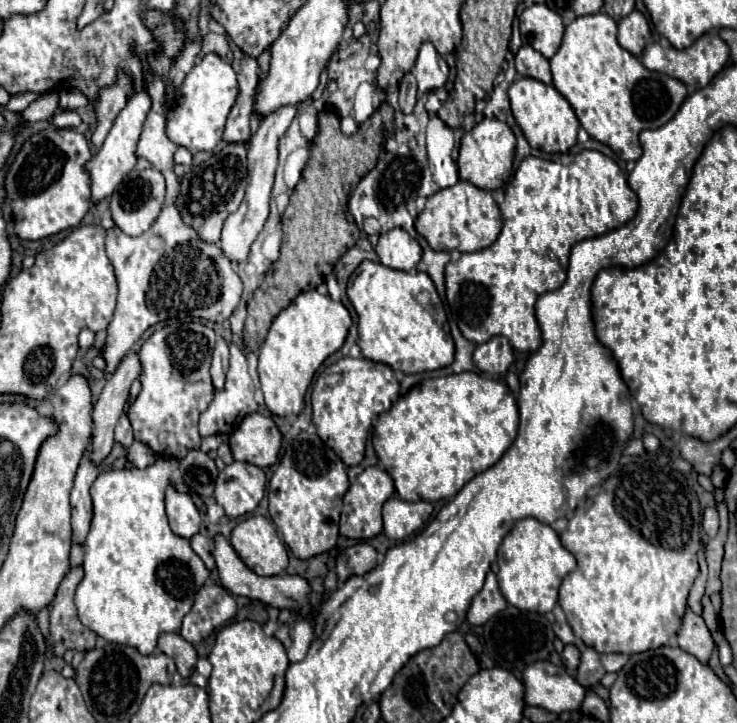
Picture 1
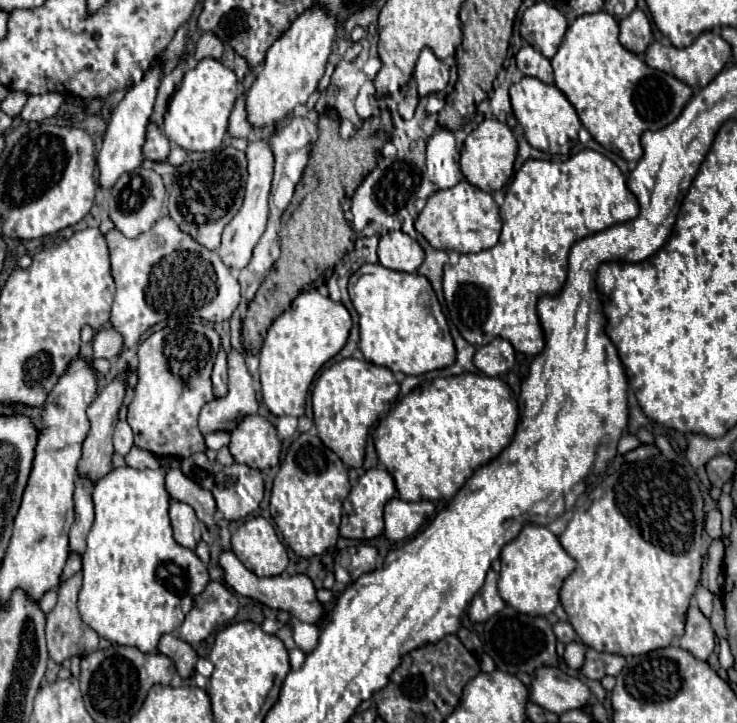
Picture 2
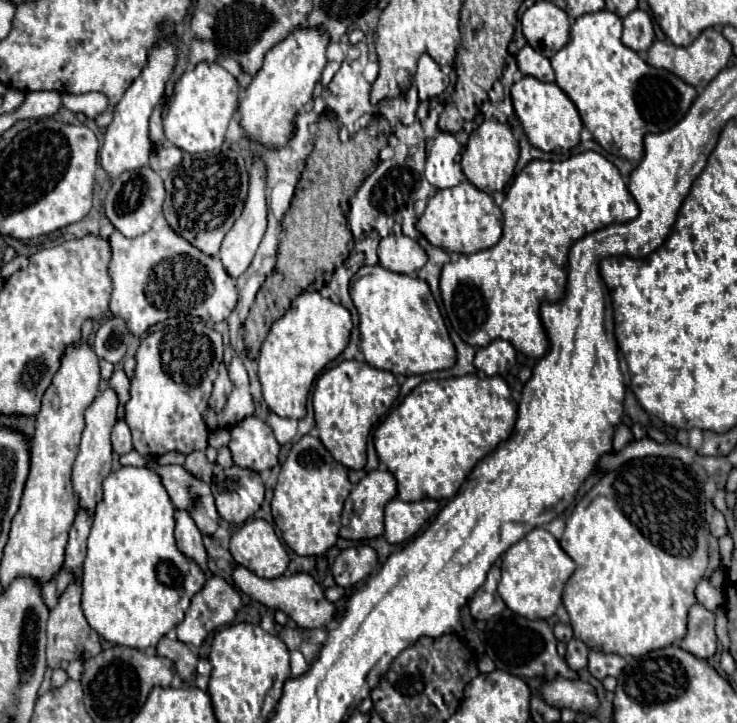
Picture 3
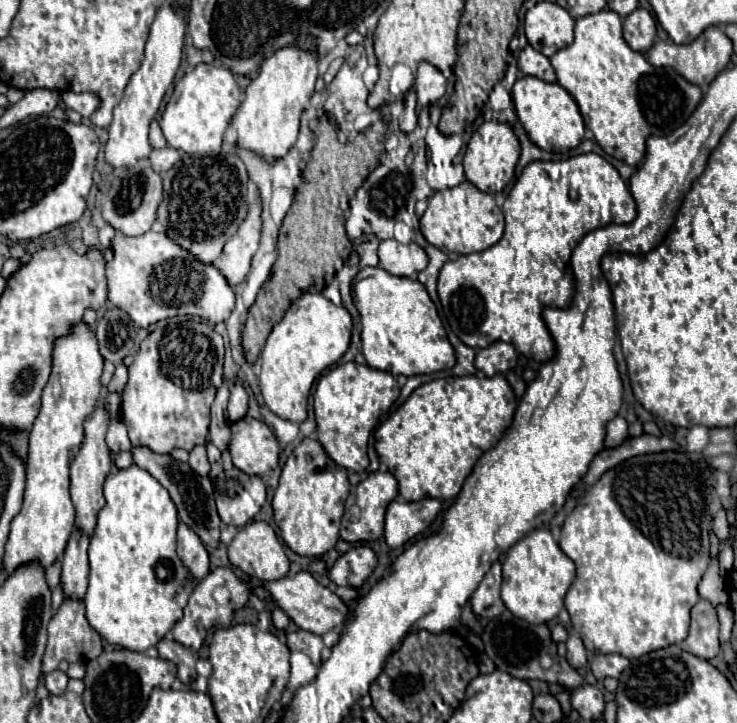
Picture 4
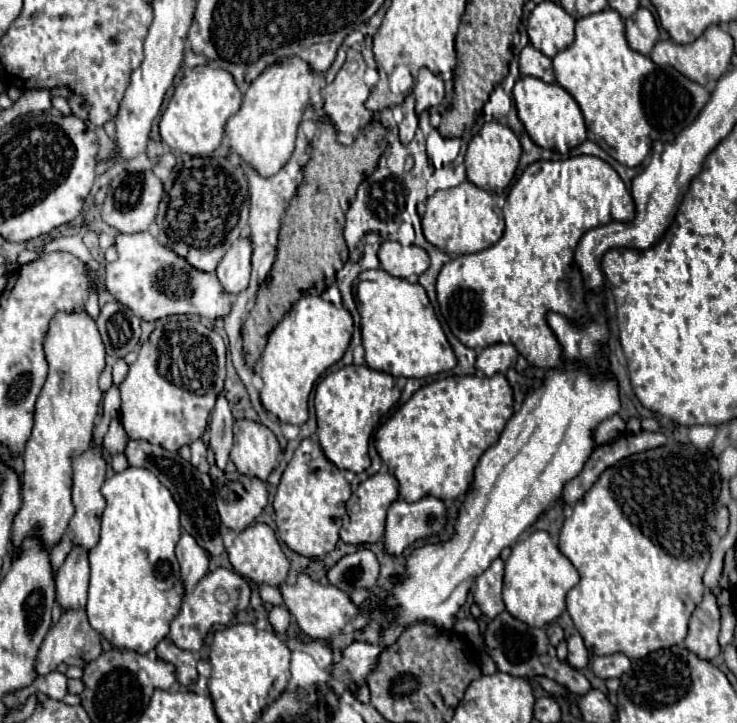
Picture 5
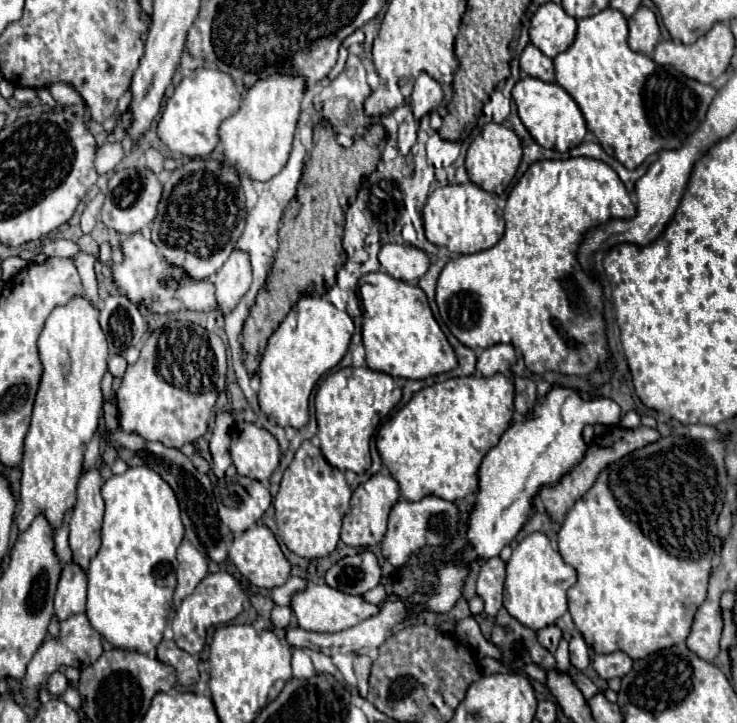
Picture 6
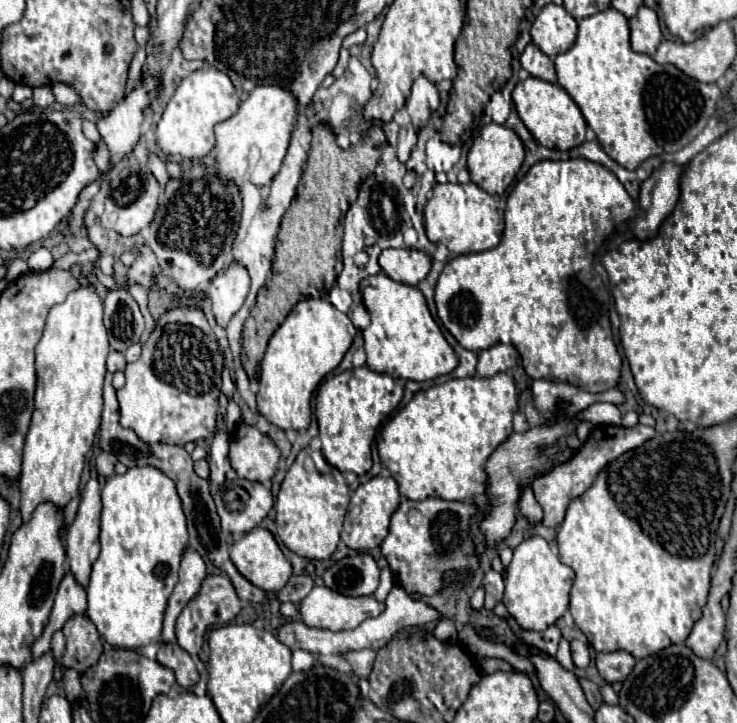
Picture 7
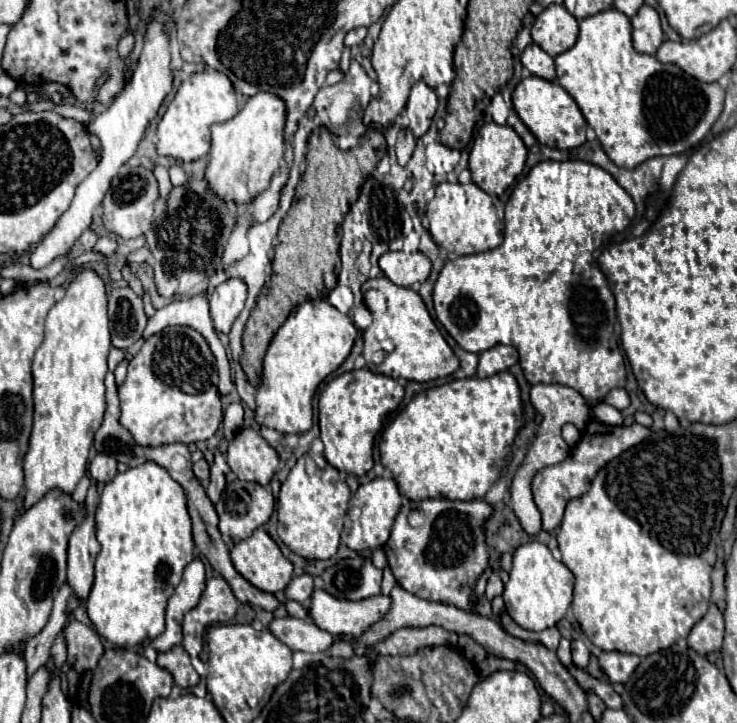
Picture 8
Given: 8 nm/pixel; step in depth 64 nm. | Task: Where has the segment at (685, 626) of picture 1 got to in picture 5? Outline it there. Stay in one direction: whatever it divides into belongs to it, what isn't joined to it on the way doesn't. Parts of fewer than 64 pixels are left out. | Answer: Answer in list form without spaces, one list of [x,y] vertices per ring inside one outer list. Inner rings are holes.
[[[708,590],[704,594],[702,604],[698,604],[696,610],[692,612],[690,630],[684,644],[696,656],[712,660],[720,654],[718,632],[720,632],[720,610],[716,604],[716,594]]]

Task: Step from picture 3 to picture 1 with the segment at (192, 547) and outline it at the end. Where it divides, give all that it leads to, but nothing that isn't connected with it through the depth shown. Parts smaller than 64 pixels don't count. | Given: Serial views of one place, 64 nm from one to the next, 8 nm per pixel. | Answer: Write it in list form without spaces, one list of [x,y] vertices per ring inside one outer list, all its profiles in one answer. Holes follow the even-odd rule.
[[[168,486],[166,490],[166,514],[170,520],[170,528],[176,536],[190,540],[194,534],[200,532],[202,516],[192,498],[188,498],[188,494],[172,490],[172,486]]]

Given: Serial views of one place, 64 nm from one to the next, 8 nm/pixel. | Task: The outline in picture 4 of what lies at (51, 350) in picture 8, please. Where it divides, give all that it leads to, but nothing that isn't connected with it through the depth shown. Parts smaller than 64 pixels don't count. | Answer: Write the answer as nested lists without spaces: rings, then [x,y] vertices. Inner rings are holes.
[[[72,324],[68,334],[54,340],[50,380],[42,392],[42,406],[30,432],[24,504],[12,520],[4,554],[4,568],[8,572],[32,560],[38,560],[44,568],[48,568],[66,548],[76,516],[70,502],[70,462],[76,458],[84,442],[84,420],[92,416],[100,402],[102,366],[104,358],[98,350],[96,332],[90,324]]]

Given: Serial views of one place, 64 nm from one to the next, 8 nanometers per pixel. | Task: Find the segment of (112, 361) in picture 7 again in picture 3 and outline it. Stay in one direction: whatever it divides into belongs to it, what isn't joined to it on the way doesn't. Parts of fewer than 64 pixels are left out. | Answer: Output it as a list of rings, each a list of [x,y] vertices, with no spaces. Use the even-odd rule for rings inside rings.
[[[116,370],[116,372],[112,374],[112,378],[108,380],[108,386],[118,394],[119,405],[117,409],[117,419],[124,420],[124,406],[126,400],[128,400],[128,388],[130,388],[130,380],[128,380],[126,372],[124,372],[124,370]]]

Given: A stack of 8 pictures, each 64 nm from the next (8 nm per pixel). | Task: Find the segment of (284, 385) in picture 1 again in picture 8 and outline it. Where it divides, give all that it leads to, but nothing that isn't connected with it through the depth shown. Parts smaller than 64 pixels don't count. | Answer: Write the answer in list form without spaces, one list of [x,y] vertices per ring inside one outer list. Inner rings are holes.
[[[308,300],[296,306],[268,346],[264,358],[264,376],[256,394],[256,422],[282,434],[308,432],[314,424],[314,394],[322,380],[326,380],[326,376],[348,358],[356,334],[358,332],[352,320],[326,300]]]

